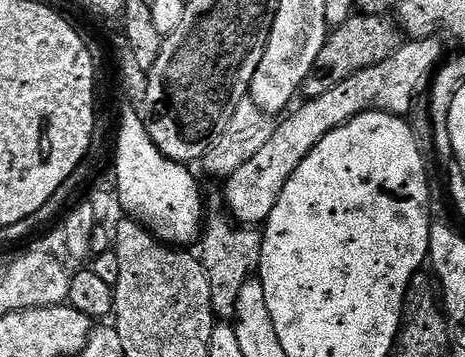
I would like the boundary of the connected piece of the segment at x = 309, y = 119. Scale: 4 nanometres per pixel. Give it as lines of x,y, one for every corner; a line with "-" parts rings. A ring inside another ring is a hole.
437,38
409,40
402,43
391,58
383,58
383,62
351,74
347,82
331,86
331,90
327,90
327,94
319,94
319,98
298,103
274,127
263,150
243,162
243,166
239,166
239,170
232,172
224,181
224,207
228,215
242,226
264,225
271,210
275,210
275,202
279,202
279,194
283,194
283,186
287,186
291,174
299,170
299,162
303,162
303,158
307,158
307,154
311,154
311,150
315,150
315,146
319,146
331,130
343,126
351,118
364,112
390,112
393,116
408,117
411,106
415,106
415,98
428,93
442,63
441,42

